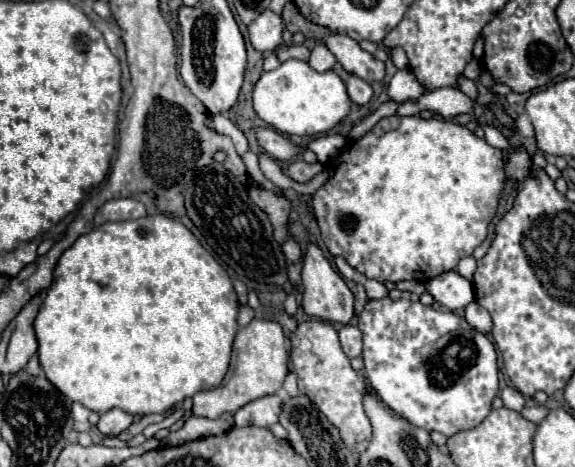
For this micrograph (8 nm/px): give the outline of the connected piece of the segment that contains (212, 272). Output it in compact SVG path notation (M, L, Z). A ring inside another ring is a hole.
M154 214L144 216L138 220L126 220L126 222L108 222L102 226L96 226L92 232L82 234L76 238L76 242L60 256L56 268L54 268L54 282L46 290L44 302L40 306L40 312L34 320L34 332L38 338L38 356L40 366L46 374L46 378L72 402L80 402L82 406L104 414L112 408L120 408L130 414L152 414L152 412L164 412L172 408L174 404L182 402L188 396L194 396L200 390L212 390L220 386L232 352L234 334L238 330L236 324L238 316L238 300L236 292L232 288L232 282L226 274L226 270L214 260L214 256L204 250L204 246L198 242L198 238L178 220Z

